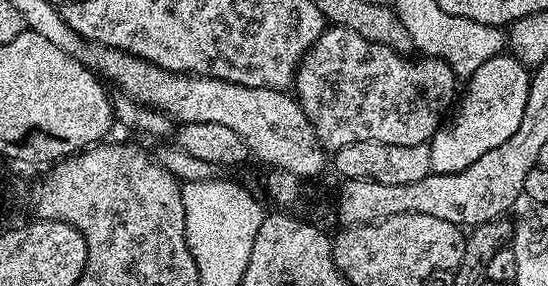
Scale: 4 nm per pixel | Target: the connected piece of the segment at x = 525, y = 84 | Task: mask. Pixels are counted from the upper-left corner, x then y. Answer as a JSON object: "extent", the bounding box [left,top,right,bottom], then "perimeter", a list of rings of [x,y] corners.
{"extent":[429,55,531,173],"perimeter":[[[500,55],[473,71],[465,85],[467,90],[464,93],[462,90],[458,98],[455,118],[453,113],[450,120],[431,136],[429,144],[434,172],[456,173],[469,167],[469,163],[477,163],[485,151],[501,147],[501,143],[521,127],[521,115],[525,115],[525,103],[529,99],[531,73],[514,55]]]}

